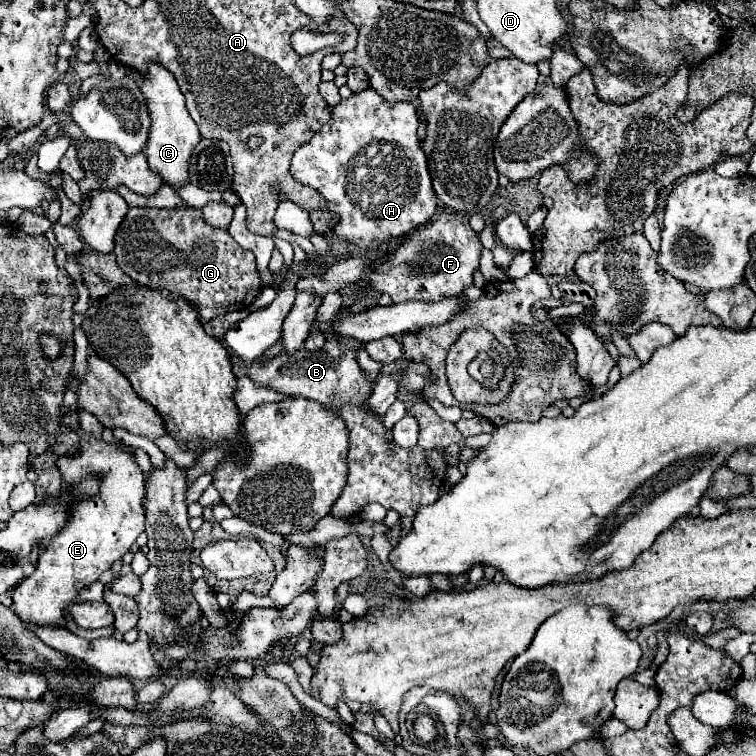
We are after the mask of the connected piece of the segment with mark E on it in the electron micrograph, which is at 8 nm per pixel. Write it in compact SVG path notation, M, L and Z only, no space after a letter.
M80 433L80 449L72 457L60 457L58 469L62 473L64 485L78 483L88 473L100 473L102 485L96 497L78 501L72 505L70 525L58 533L46 551L40 555L36 571L26 577L12 591L12 611L24 621L24 625L38 627L66 627L68 619L76 627L98 629L114 623L112 609L106 603L82 603L78 595L90 583L112 567L130 547L136 543L136 537L144 531L144 475L136 465L132 451L128 447L102 443Z

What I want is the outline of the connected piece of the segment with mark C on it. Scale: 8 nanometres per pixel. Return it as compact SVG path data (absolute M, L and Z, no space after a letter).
M150 65L150 73L142 75L142 73L134 73L132 69L128 69L130 75L134 75L138 87L142 89L148 105L150 105L150 117L152 117L152 127L150 127L150 135L148 135L148 143L144 147L144 155L148 159L148 165L154 173L158 173L162 177L162 181L170 187L186 187L190 181L190 157L194 147L200 141L200 133L198 127L194 123L194 119L190 117L186 105L184 105L184 95L178 89L178 83L174 79L172 73L168 73L162 65Z

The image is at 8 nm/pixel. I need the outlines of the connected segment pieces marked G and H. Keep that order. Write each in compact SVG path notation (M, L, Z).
M128 209L114 239L114 255L118 267L138 285L166 289L174 297L194 301L194 305L198 305L200 309L202 323L230 311L246 309L262 289L254 253L244 251L232 239L228 229L214 229L206 225L200 209Z
M368 87L332 107L332 125L324 125L310 143L302 145L292 157L292 177L304 185L316 187L328 199L328 211L340 215L334 233L360 251L374 249L392 237L408 235L412 229L428 223L436 213L438 197L432 189L428 161L416 133L418 125L420 121L412 103L390 103Z

